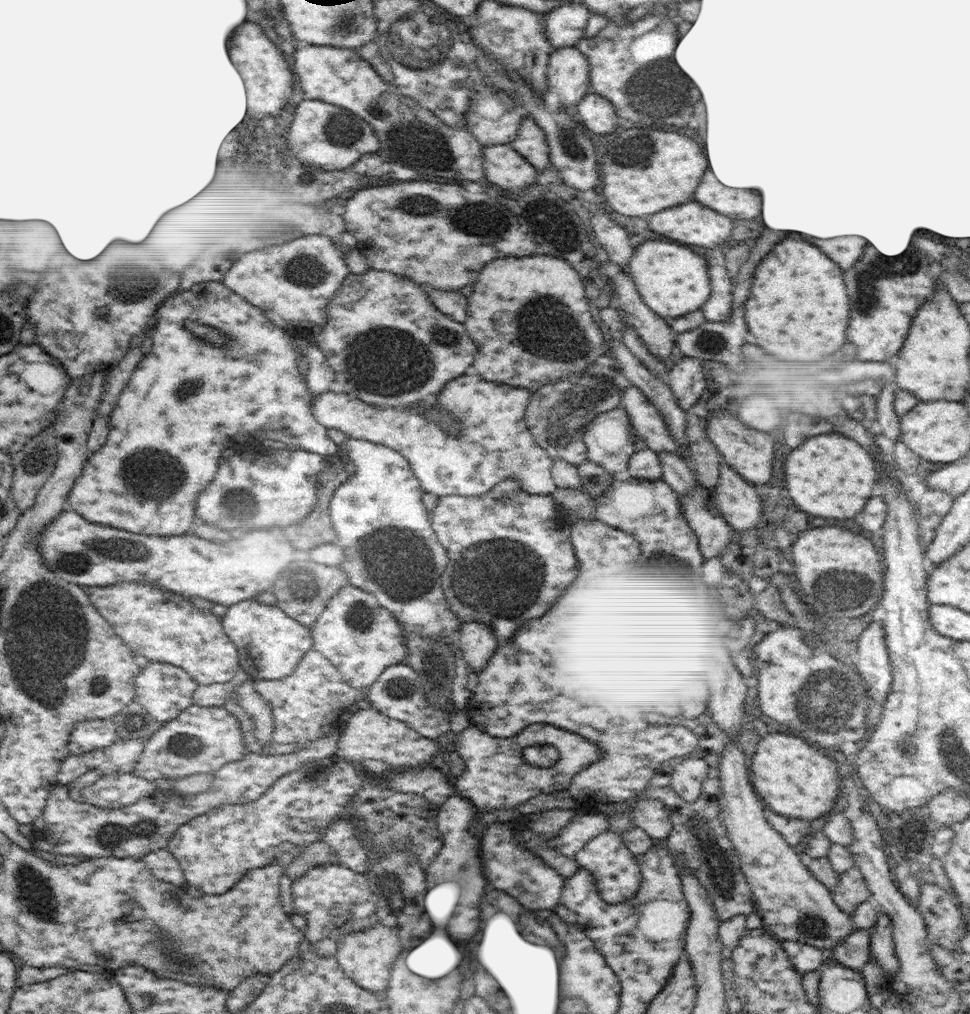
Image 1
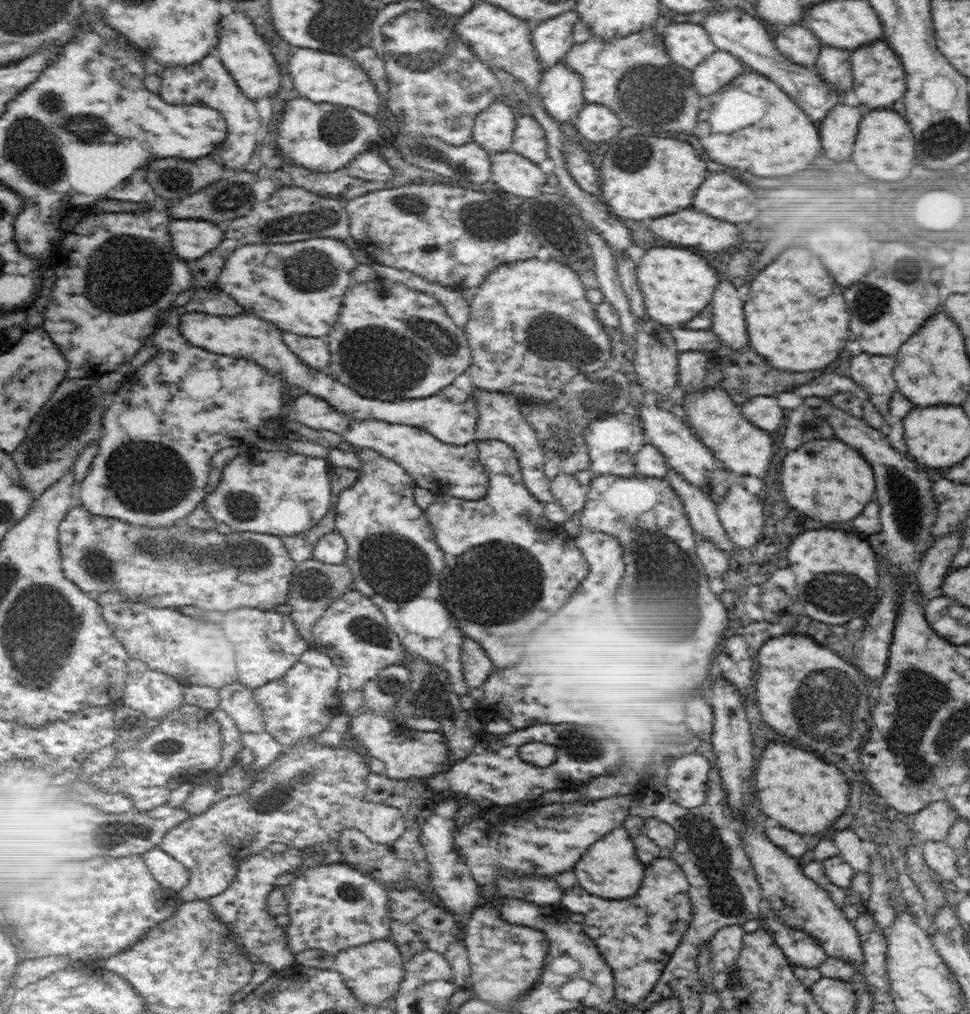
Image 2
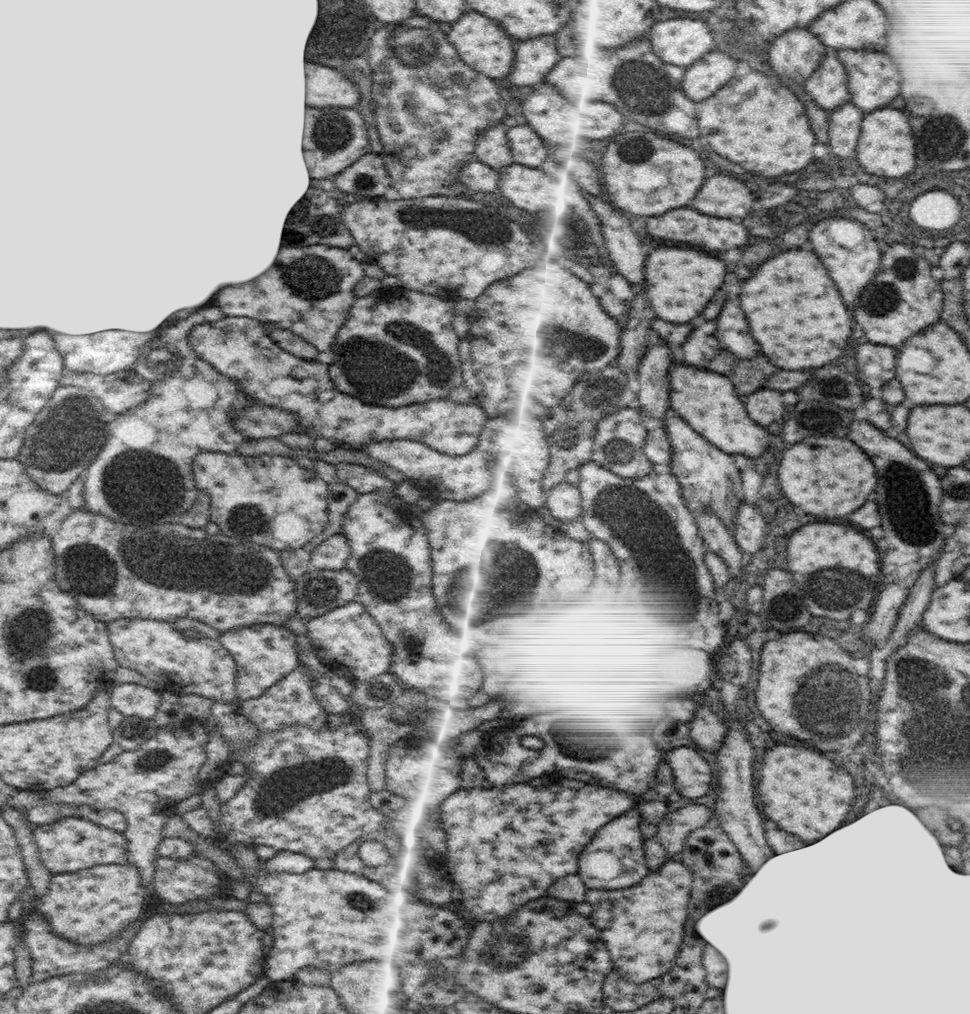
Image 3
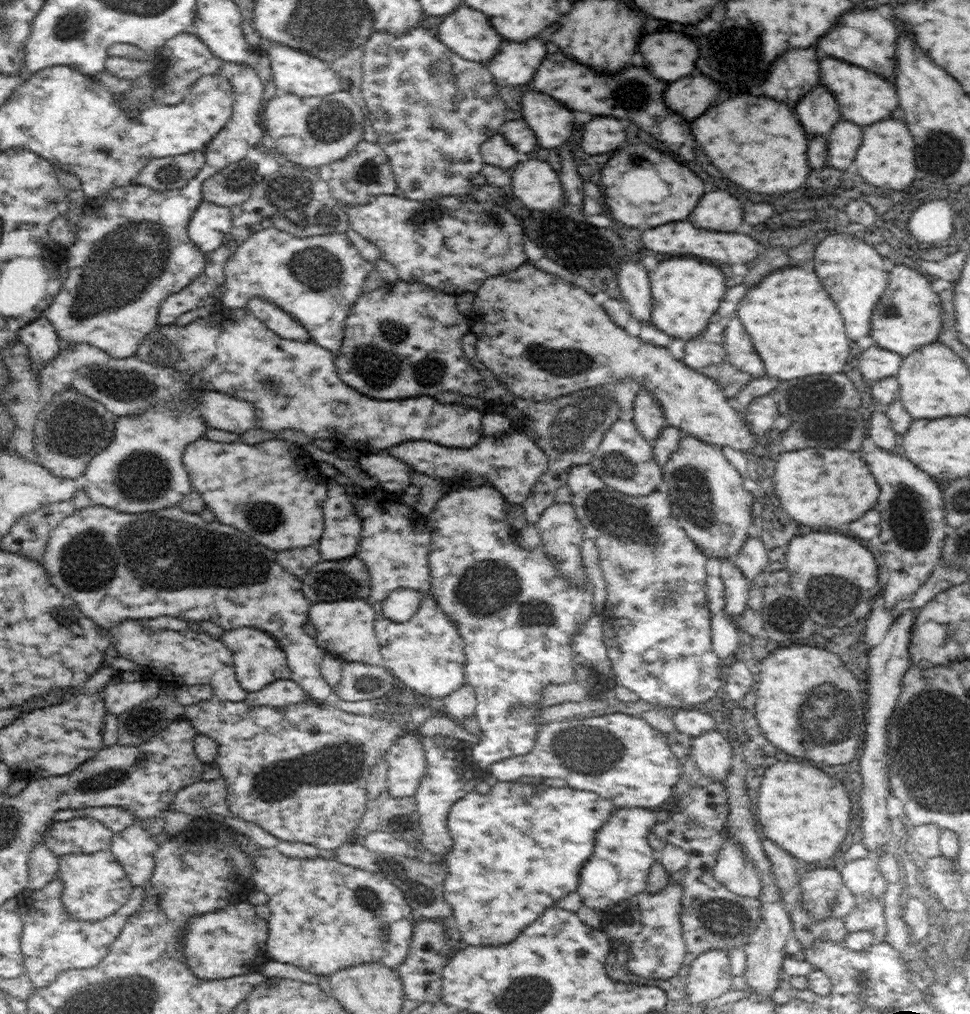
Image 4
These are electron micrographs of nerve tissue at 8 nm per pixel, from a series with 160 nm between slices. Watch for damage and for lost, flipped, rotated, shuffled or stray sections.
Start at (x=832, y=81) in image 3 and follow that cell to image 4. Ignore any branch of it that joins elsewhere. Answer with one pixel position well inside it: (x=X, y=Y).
(x=819, y=111)

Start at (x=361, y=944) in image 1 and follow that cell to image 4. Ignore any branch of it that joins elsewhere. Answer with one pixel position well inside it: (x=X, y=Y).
(x=372, y=993)

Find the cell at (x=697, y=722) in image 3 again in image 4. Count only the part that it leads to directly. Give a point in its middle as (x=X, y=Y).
(x=713, y=753)

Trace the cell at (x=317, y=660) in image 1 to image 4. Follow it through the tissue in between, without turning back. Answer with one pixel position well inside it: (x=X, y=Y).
(x=283, y=693)

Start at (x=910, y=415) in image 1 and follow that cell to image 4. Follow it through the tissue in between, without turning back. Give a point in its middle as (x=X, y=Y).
(x=950, y=449)

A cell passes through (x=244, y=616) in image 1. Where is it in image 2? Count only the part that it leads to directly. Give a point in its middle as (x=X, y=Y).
(x=267, y=645)

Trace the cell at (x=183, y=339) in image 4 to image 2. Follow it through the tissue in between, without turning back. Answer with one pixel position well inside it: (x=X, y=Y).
(x=451, y=415)

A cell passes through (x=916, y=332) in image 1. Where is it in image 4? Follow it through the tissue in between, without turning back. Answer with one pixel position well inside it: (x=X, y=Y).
(x=933, y=382)

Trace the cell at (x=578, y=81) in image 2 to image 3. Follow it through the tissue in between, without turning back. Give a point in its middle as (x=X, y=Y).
(x=549, y=113)

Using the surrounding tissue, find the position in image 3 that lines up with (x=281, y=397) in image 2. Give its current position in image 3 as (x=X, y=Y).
(x=279, y=405)

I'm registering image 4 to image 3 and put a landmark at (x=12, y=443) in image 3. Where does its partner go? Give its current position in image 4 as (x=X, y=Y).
(x=14, y=435)

